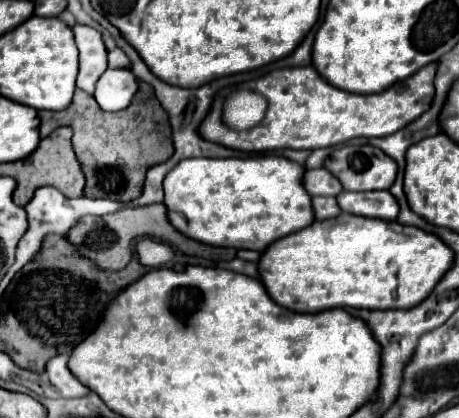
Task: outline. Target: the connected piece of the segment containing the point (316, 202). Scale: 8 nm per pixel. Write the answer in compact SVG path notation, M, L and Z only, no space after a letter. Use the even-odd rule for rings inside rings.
M316 196L316 198L312 198L312 206L314 206L316 220L326 220L326 218L338 216L342 212L336 198L332 198L332 196Z

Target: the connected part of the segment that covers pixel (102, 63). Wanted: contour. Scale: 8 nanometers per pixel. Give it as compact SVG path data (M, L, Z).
M76 24L72 30L74 30L76 46L80 52L80 72L78 72L76 86L92 94L98 78L108 68L108 50L104 46L102 34L96 28Z

